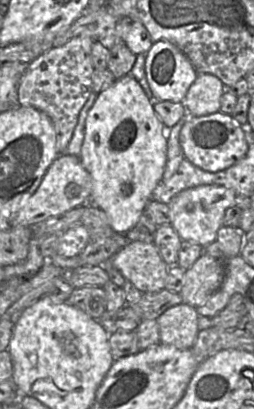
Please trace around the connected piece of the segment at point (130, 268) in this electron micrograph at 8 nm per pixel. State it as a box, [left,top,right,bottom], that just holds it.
[110,241,169,293]

